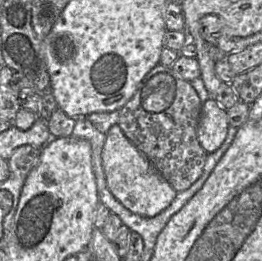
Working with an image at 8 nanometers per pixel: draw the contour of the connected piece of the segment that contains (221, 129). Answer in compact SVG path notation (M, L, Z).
M213 97L203 102L197 136L200 145L208 154L223 144L229 126L227 110L223 109Z

